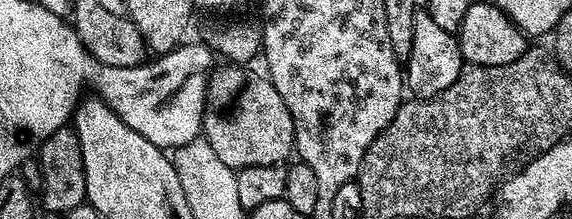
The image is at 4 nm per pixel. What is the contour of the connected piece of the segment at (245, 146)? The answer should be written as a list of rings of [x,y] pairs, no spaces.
[[[216,61],[205,66],[202,135],[219,159],[234,170],[284,165],[295,152],[293,119],[273,84],[247,68],[239,64],[220,68]]]

